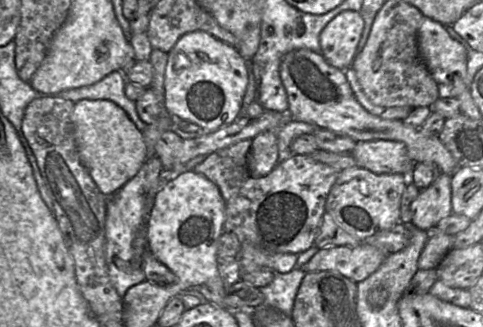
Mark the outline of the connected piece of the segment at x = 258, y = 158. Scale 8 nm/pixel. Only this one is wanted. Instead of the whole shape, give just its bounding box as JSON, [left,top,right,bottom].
[247,124,285,178]

